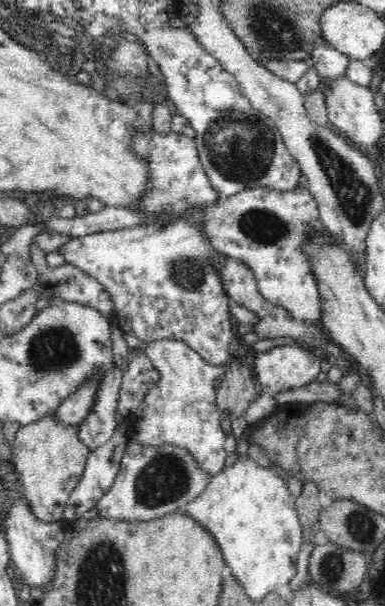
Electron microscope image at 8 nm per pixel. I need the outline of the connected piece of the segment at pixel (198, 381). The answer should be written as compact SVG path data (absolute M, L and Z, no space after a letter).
M165 339L151 341L145 347L132 348L132 351L141 351L149 359L151 365L158 371L159 379L145 392L145 397L139 408L129 417L130 429L127 438L131 442L138 443L143 447L161 447L172 445L177 449L186 451L194 461L196 467L213 478L225 469L225 459L235 452L236 441L230 433L225 436L219 426L221 419L220 411L216 402L217 381L222 381L227 373L228 364L211 365L193 351L186 343L179 340Z

